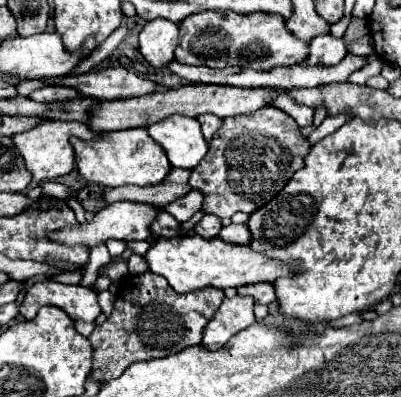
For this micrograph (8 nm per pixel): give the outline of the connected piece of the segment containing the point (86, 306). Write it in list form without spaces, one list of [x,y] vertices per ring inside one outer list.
[[[56,281],[34,283],[20,305],[20,313],[26,319],[34,319],[42,305],[60,307],[74,321],[96,321],[96,317],[102,313],[96,291],[82,285],[64,285]]]

